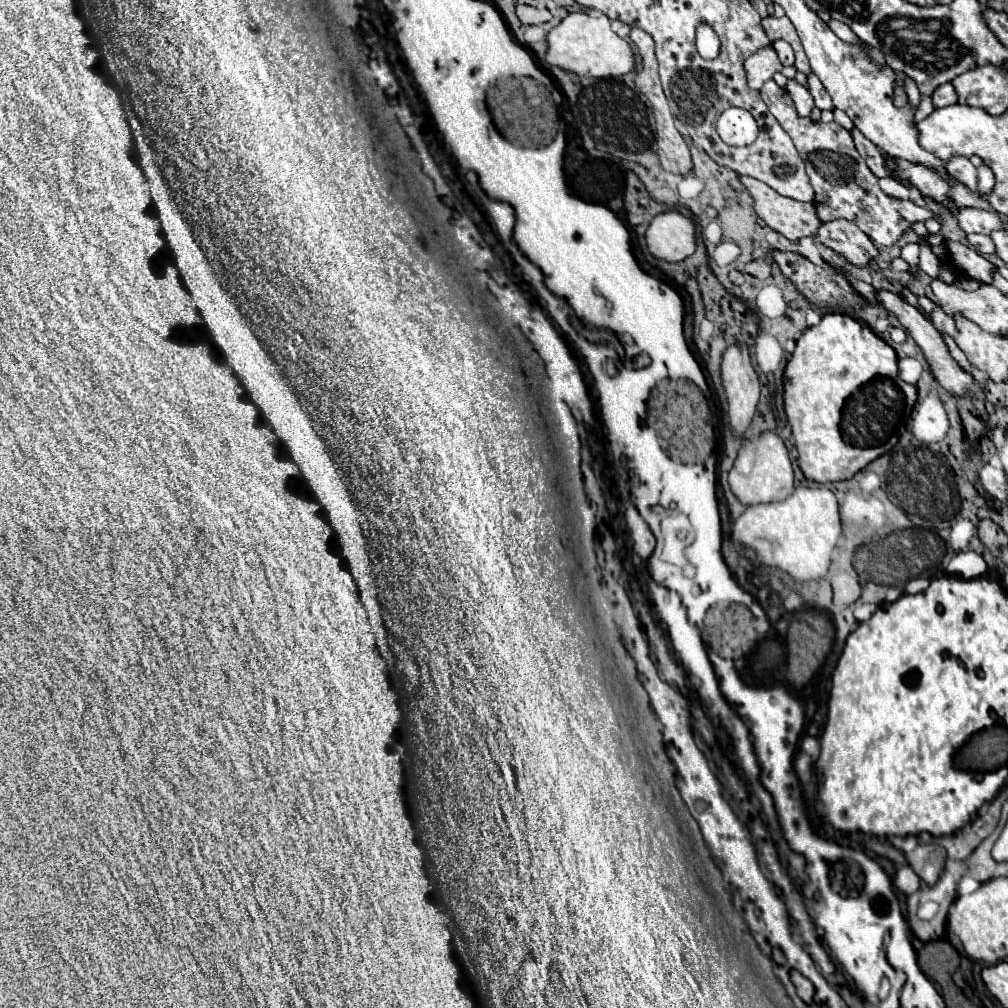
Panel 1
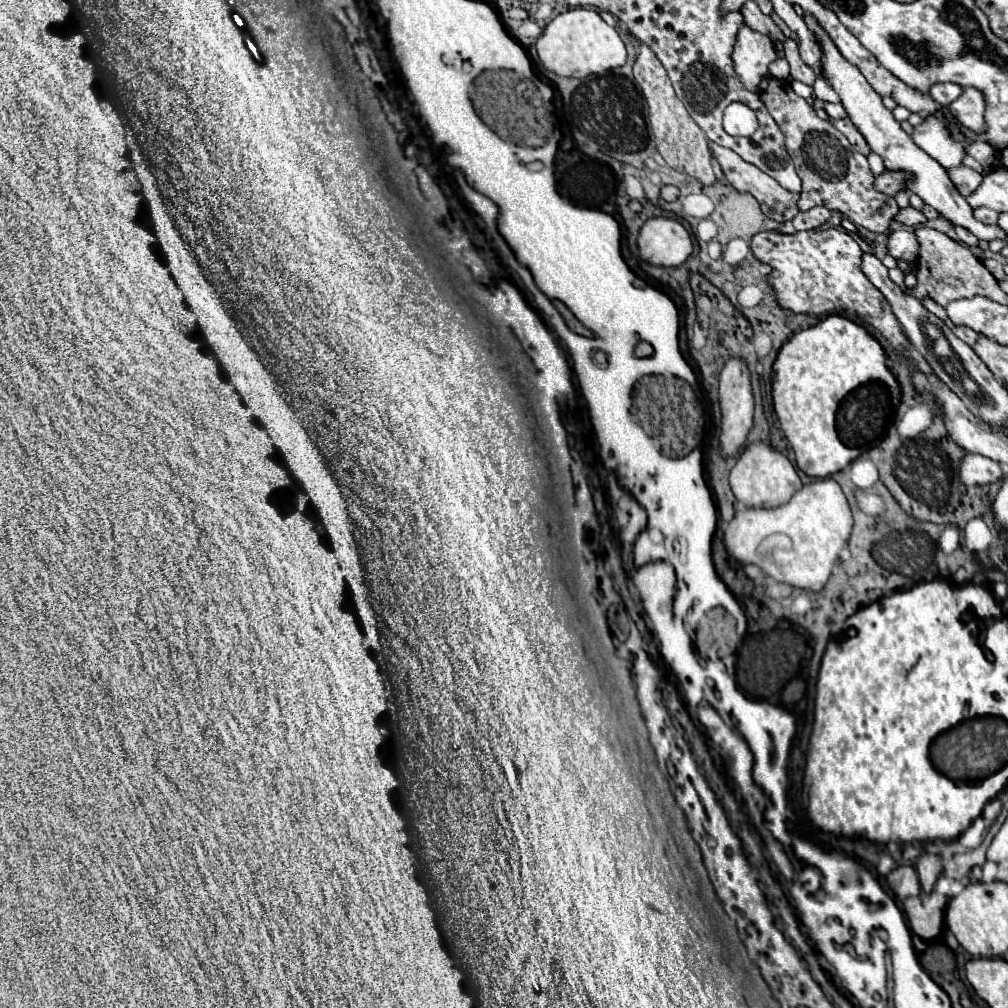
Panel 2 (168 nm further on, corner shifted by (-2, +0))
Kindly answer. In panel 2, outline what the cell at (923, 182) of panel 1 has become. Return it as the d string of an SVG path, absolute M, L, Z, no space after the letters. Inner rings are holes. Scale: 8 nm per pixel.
M804 13L802 15L806 27L814 33L820 49L822 49L822 59L820 59L820 69L824 79L828 81L828 85L840 95L840 101L848 113L848 117L852 119L852 123L856 125L856 129L864 135L866 143L870 145L870 149L874 153L878 153L884 159L884 167L896 171L910 171L912 177L908 179L908 189L914 191L926 205L934 207L940 215L944 215L950 223L954 225L962 225L966 227L970 233L974 233L978 239L984 241L992 241L992 239L1006 239L1006 233L998 227L998 225L986 225L982 221L976 221L972 217L972 207L966 203L966 199L958 193L958 189L954 189L946 169L942 169L942 165L938 165L938 161L934 161L928 153L922 153L922 149L918 149L918 145L912 141L912 137L908 133L902 131L900 123L894 119L892 111L888 111L882 103L882 97L878 97L878 93L868 85L868 81L864 79L864 75L850 65L836 49L836 45L830 41L830 37L826 35L826 31L818 25L818 21L810 15Z

